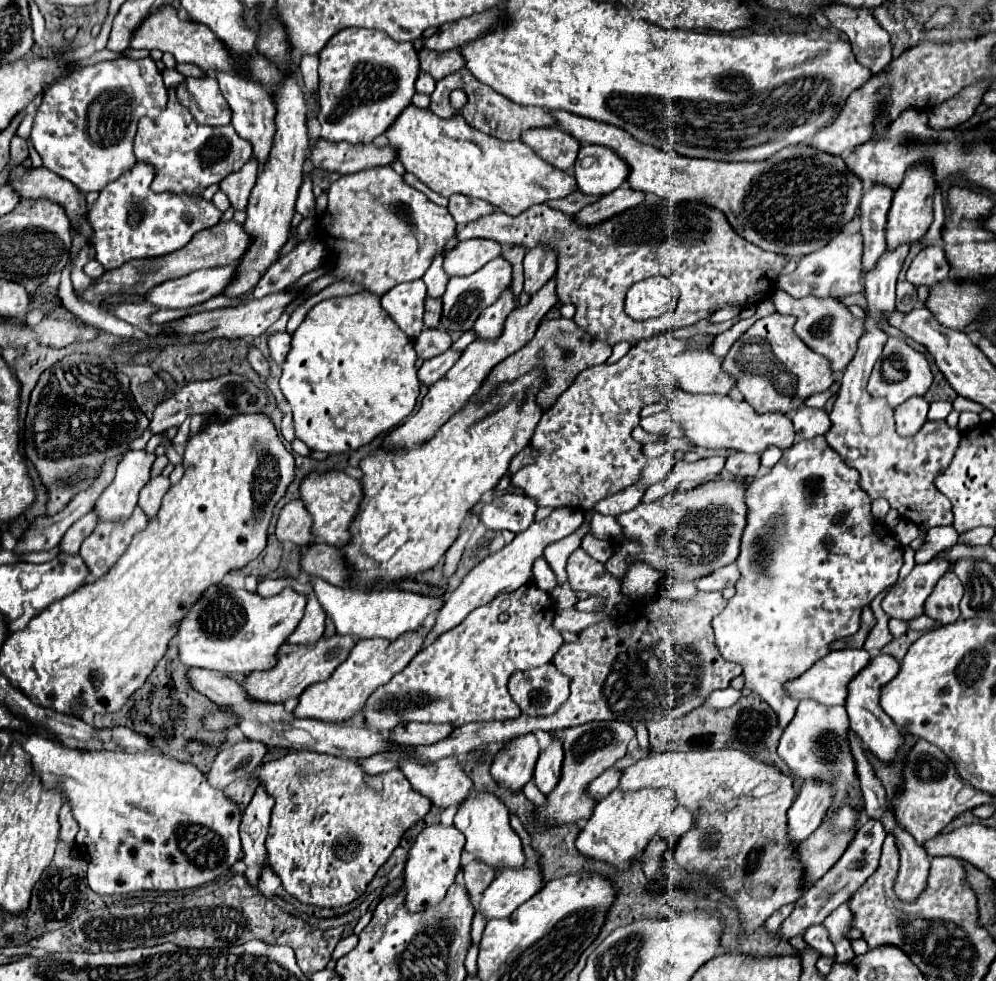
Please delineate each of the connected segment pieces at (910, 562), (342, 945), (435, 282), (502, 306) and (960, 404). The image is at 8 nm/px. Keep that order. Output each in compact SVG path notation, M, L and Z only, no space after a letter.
M906 546L904 548L904 566L902 566L902 570L900 570L900 574L898 574L898 580L904 580L906 578L906 574L914 568L914 550L910 548L910 546Z
M352 934L352 936L344 938L344 940L340 940L338 946L336 946L336 950L332 952L332 958L338 960L340 956L346 956L346 954L356 946L356 944L358 944L358 936L356 936L356 934Z
M442 256L434 258L432 266L426 270L426 274L422 276L426 288L428 288L428 296L430 298L442 298L446 284L448 284L448 274L442 270Z
M508 288L474 322L472 330L476 332L476 338L478 340L494 340L494 338L498 338L502 334L502 330L504 330L504 322L506 322L508 314L514 310L514 306L516 306L516 300L514 300L514 296L512 296L512 292Z
M956 396L954 398L954 410L956 412L964 412L964 410L972 410L972 412L980 412L980 404L976 404L976 402L972 402L972 400L964 400L964 396Z

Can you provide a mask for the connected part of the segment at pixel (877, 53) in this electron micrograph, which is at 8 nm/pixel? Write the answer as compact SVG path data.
M828 6L822 10L832 26L846 32L860 64L878 74L888 60L892 60L892 46L888 32L884 32L870 10L856 10L848 6Z

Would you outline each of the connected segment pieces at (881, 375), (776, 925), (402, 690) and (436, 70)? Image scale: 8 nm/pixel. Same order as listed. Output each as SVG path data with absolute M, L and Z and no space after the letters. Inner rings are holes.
M890 338L884 346L882 356L878 358L870 380L868 380L868 394L872 394L874 398L884 396L890 404L890 408L900 406L904 400L912 398L912 396L924 396L926 390L932 384L932 372L928 366L928 360L924 354L920 354L918 350L914 350L912 346L908 346L904 340L900 338Z
M786 904L786 906L782 906L780 910L776 910L776 912L768 918L768 922L764 924L764 928L766 928L770 934L776 934L776 932L780 930L780 924L790 916L792 908L794 908L794 904Z
M532 582L510 594L496 596L490 604L470 612L462 624L428 644L384 688L376 690L362 710L366 724L390 732L400 722L432 722L460 728L464 722L518 718L520 708L508 698L508 680L518 670L552 662L564 644L562 634L552 628L554 614L552 596ZM502 612L508 612L506 622L498 620Z
M460 48L448 50L448 52L432 52L432 50L420 50L420 72L430 74L434 80L440 80L464 66L464 60L460 58Z

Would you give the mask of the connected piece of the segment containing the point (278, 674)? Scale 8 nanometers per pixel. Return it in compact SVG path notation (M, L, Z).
M338 634L332 638L320 638L314 646L294 646L282 644L276 652L276 666L272 670L256 670L244 678L244 692L250 700L256 702L270 702L270 704L284 704L290 698L298 698L304 688L316 682L324 682L332 676L334 668L342 664L354 646L352 638L340 638Z

